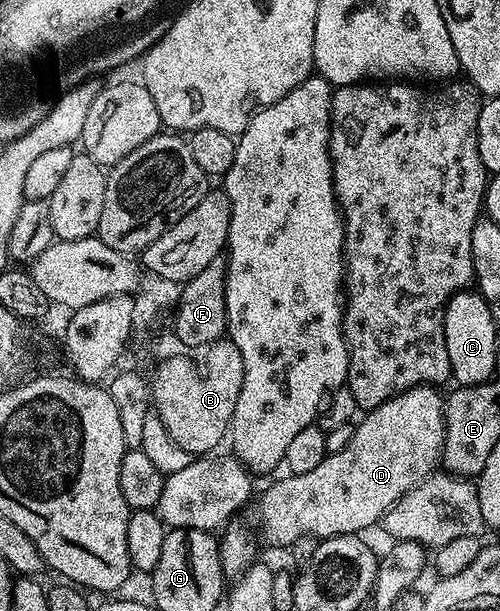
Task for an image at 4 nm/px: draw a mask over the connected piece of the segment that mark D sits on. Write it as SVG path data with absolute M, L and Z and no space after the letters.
M424 385L394 395L389 401L366 412L363 420L358 420L353 437L349 437L349 445L345 445L341 453L327 454L321 465L309 469L309 473L287 473L284 479L277 480L259 499L259 527L263 530L264 541L275 547L287 547L306 535L322 541L335 535L359 535L366 527L375 527L394 503L440 466L445 399L435 391L438 390L434 386Z

